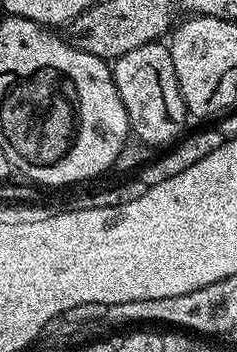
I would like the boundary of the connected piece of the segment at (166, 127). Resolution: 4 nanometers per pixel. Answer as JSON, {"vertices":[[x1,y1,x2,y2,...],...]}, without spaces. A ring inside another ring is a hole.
{"vertices":[[161,41,139,45,139,49,112,60,111,68,115,89,126,107,130,132,149,147,176,144,186,134,187,112,168,46]]}

